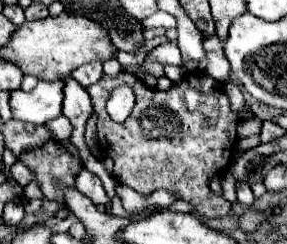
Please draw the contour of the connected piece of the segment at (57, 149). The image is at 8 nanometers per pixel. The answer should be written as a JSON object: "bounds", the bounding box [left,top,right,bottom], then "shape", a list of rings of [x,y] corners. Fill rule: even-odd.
{"bounds":[19,139,83,201],"shape":[[[49,139],[37,149],[27,149],[19,155],[19,161],[27,165],[31,171],[37,173],[39,187],[47,199],[53,201],[63,201],[61,189],[57,187],[55,191],[55,181],[61,179],[61,183],[73,187],[75,185],[75,175],[81,171],[83,163],[77,157],[71,157],[63,145],[55,139]]]}

